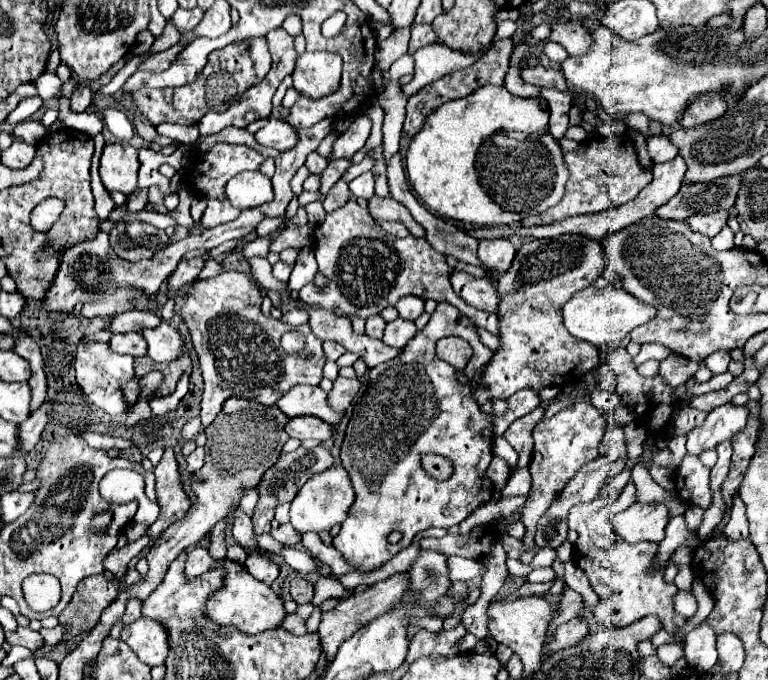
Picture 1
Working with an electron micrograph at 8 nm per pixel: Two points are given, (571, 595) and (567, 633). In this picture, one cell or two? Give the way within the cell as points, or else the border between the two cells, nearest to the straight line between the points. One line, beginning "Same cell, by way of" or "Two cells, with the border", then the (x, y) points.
Two cells, with the border (548, 640), (551, 639), (558, 626), (567, 623), (571, 618), (582, 615)

